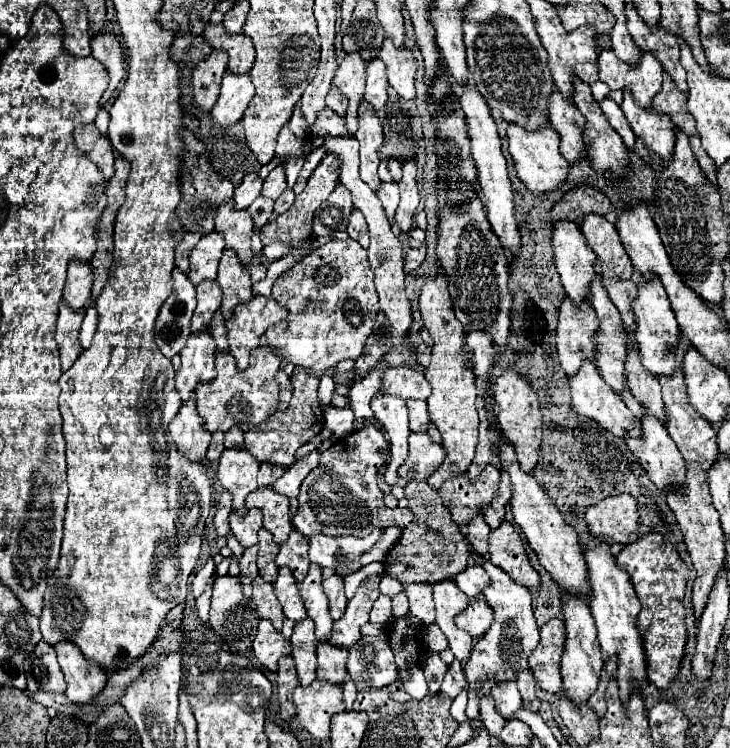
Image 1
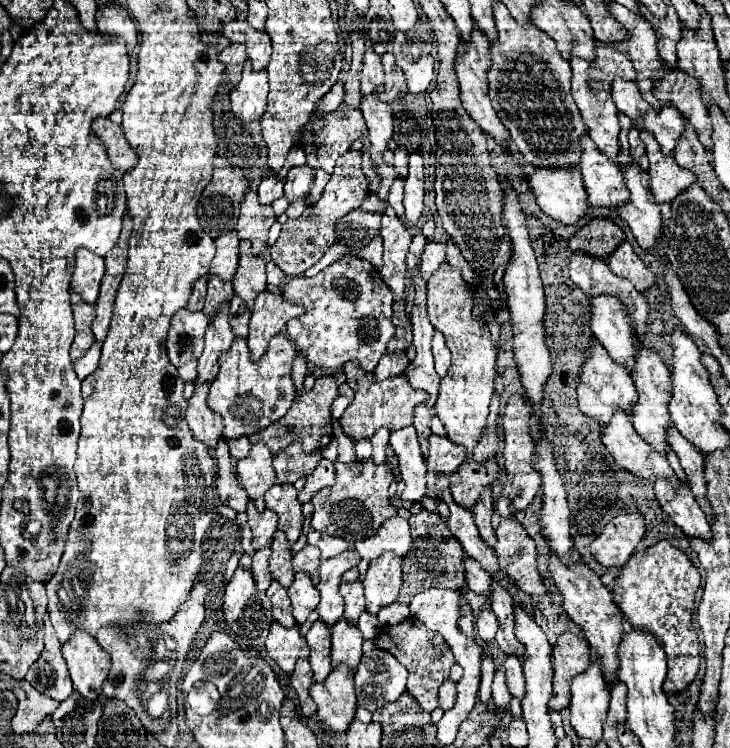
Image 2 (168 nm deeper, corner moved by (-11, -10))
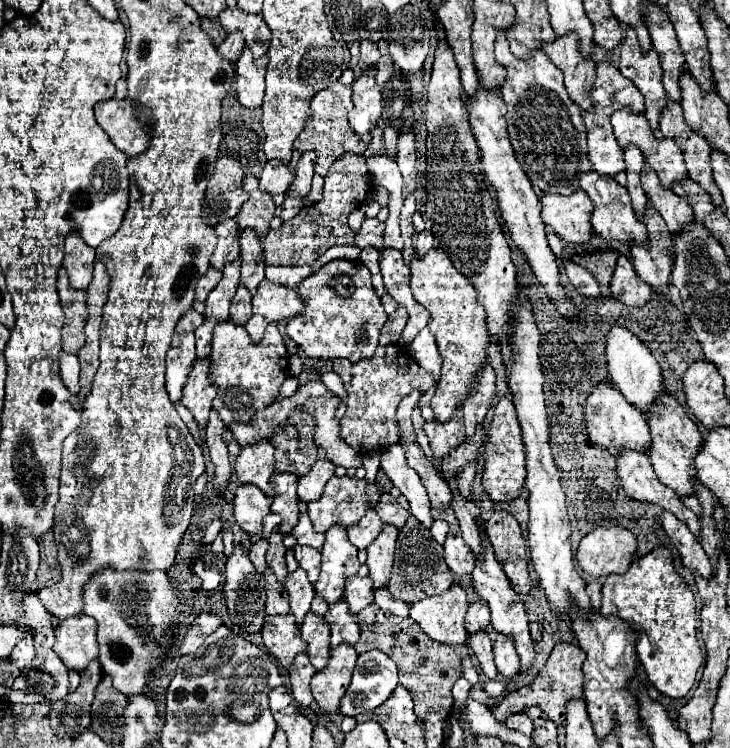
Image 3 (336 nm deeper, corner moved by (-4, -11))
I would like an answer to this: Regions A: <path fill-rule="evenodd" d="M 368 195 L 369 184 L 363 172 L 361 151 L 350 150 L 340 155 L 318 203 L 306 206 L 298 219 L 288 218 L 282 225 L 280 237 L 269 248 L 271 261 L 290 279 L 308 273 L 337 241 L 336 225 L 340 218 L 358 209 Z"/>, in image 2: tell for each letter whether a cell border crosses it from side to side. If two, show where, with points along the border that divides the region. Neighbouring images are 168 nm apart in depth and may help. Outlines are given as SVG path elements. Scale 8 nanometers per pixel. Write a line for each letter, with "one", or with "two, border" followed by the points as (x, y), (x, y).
A: one

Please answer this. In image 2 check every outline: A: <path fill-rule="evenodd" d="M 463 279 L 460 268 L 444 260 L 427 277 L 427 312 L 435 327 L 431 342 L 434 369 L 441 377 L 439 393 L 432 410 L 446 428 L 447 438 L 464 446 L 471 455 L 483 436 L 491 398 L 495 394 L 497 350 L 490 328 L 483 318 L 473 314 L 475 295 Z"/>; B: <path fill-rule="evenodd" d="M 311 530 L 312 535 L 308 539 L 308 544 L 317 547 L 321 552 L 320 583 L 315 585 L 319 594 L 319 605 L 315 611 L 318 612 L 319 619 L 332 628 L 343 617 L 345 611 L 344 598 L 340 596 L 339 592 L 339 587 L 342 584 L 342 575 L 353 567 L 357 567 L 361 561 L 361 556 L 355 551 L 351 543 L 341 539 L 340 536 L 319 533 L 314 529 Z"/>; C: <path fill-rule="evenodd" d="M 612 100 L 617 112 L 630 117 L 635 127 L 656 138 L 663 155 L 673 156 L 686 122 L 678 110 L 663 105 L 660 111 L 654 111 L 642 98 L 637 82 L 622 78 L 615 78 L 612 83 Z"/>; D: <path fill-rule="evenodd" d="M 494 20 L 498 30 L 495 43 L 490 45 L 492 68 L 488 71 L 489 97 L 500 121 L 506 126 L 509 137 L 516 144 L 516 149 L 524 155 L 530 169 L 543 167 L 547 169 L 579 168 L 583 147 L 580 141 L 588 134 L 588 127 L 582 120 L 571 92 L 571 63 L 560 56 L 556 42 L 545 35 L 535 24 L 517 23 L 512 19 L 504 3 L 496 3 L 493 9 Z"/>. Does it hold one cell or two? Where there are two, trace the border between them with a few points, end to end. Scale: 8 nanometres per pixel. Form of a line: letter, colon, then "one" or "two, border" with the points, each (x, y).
A: two, border (435, 331), (437, 330), (443, 336), (445, 346), (450, 354), (450, 364), (442, 378)
B: two, border (351, 547), (336, 554), (321, 560)
C: one
D: one

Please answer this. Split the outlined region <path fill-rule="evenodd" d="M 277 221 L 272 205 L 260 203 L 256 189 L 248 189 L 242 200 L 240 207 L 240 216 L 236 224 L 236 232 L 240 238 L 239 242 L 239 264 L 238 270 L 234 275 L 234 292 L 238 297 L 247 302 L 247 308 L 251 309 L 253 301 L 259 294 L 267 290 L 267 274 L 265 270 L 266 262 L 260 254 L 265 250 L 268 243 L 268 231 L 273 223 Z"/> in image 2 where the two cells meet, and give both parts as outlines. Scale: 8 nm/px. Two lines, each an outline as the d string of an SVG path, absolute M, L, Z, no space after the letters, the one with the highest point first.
M248 189L242 200L236 232L240 240L252 242L252 251L260 255L268 243L268 231L277 221L272 205L260 203L256 189Z
M247 240L239 242L238 270L231 283L235 294L247 302L249 309L256 297L267 290L266 264L260 255L252 251L252 242Z

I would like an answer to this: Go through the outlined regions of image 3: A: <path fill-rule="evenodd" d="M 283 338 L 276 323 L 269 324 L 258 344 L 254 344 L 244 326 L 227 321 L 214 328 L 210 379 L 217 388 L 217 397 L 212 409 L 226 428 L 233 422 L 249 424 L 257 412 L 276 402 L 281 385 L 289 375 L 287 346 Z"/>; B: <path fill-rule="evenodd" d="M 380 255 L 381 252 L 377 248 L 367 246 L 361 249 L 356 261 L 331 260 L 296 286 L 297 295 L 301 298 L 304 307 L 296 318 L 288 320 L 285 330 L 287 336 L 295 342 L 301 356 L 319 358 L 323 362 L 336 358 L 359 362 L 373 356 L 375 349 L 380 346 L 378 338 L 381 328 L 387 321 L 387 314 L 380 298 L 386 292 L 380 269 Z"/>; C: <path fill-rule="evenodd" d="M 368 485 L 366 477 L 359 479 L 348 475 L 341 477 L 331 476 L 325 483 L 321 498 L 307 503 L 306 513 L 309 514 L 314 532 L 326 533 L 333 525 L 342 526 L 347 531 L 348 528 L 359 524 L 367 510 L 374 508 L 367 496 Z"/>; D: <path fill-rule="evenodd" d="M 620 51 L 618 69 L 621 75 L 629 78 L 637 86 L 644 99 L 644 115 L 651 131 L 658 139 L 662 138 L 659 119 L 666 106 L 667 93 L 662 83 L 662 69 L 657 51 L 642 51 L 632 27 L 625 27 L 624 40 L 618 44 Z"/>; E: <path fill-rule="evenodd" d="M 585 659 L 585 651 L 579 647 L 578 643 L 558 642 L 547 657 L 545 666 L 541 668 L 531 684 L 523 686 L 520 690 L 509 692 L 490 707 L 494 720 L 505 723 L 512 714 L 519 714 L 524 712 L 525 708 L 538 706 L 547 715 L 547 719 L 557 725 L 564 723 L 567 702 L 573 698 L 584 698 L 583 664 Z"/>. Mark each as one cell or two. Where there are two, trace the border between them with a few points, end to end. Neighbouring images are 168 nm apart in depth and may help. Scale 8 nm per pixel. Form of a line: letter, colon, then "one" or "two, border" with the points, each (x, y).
A: one
B: two, border (358, 258), (369, 270), (372, 287), (379, 296)
C: one
D: one
E: one

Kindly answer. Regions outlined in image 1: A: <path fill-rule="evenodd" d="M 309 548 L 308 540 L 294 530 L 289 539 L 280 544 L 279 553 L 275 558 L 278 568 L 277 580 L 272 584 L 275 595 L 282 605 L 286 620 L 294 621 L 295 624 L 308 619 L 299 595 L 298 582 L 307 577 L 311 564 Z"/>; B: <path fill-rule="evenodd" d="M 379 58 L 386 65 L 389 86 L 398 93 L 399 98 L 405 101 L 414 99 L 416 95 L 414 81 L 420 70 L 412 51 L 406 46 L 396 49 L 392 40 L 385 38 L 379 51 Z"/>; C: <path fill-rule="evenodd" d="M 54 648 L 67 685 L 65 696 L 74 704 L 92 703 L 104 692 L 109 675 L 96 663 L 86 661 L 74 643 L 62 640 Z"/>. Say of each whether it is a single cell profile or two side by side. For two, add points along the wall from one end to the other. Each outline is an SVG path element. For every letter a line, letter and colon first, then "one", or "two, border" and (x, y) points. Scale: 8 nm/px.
A: two, border (278, 568), (280, 566), (287, 567), (292, 576), (298, 581)
B: one
C: one

